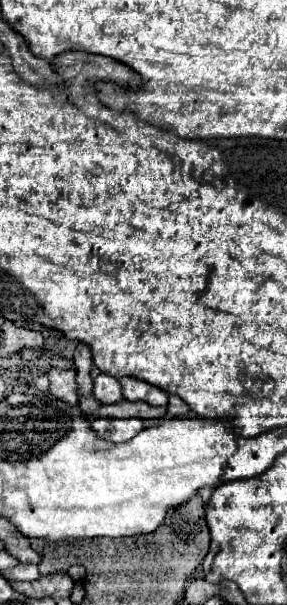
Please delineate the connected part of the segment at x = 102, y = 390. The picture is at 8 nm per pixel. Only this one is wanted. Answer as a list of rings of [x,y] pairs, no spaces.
[[[99,374],[97,376],[93,394],[101,404],[115,404],[115,402],[123,400],[123,390],[121,390],[119,380],[109,376],[109,374]]]

